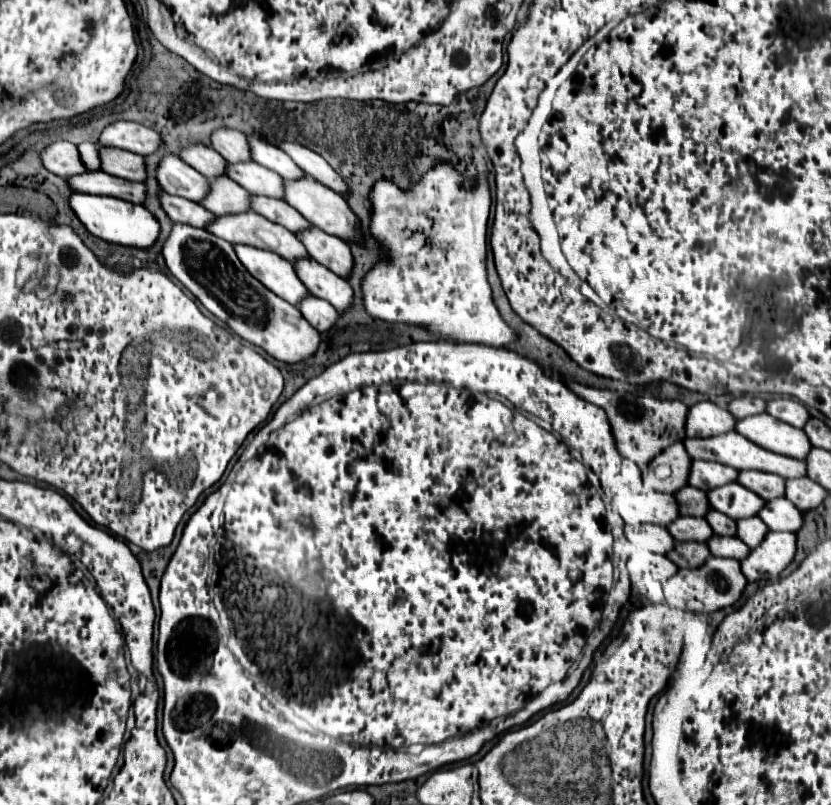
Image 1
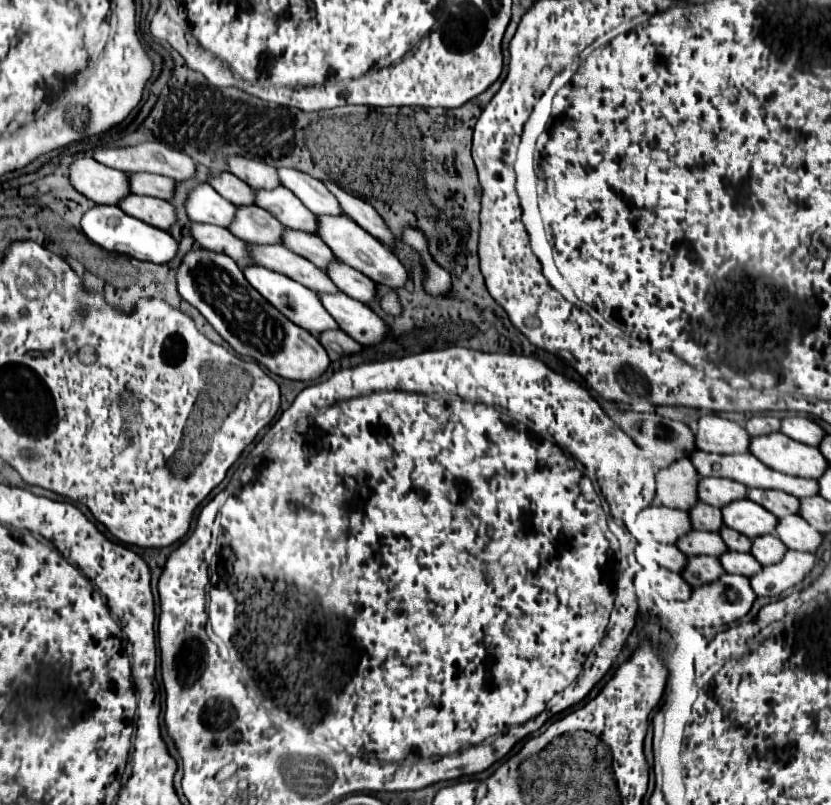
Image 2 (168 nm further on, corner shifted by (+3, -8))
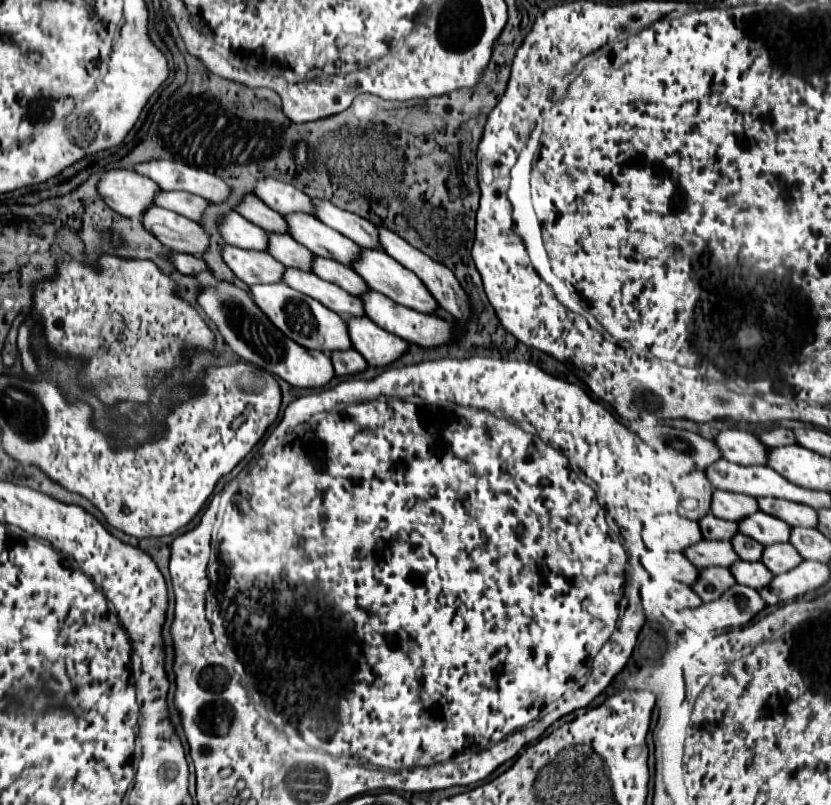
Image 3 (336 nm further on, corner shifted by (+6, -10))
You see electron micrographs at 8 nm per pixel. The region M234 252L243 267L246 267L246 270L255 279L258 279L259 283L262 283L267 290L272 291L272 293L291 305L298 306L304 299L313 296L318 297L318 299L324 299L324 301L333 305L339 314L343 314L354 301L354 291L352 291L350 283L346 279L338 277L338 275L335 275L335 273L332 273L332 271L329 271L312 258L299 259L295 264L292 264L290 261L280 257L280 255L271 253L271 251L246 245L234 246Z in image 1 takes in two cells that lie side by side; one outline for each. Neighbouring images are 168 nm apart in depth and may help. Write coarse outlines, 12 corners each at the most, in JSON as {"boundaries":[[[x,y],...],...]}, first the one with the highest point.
{"boundaries":[[[236,245],[243,267],[291,305],[311,297],[294,264],[257,247]],[[312,258],[294,268],[311,296],[343,314],[352,305],[350,283]]]}

